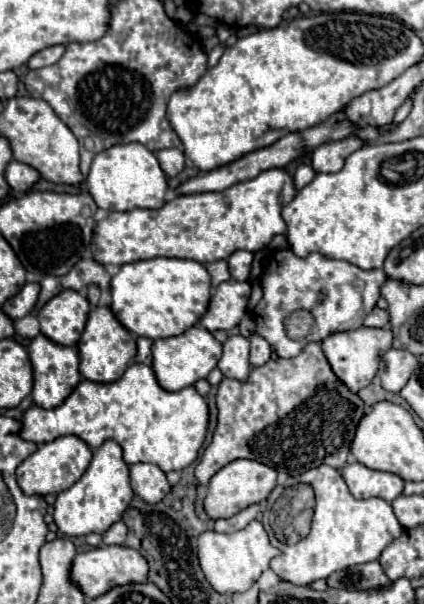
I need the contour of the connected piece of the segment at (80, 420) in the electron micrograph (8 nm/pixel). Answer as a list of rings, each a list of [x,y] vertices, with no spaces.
[[[132,363],[118,381],[80,381],[72,395],[54,409],[38,405],[28,407],[22,413],[18,435],[32,443],[48,443],[62,435],[76,435],[92,449],[112,439],[122,447],[124,461],[128,465],[144,461],[154,463],[168,473],[180,471],[196,461],[206,437],[206,427],[208,405],[194,387],[168,393],[158,385],[154,371],[148,365]]]

